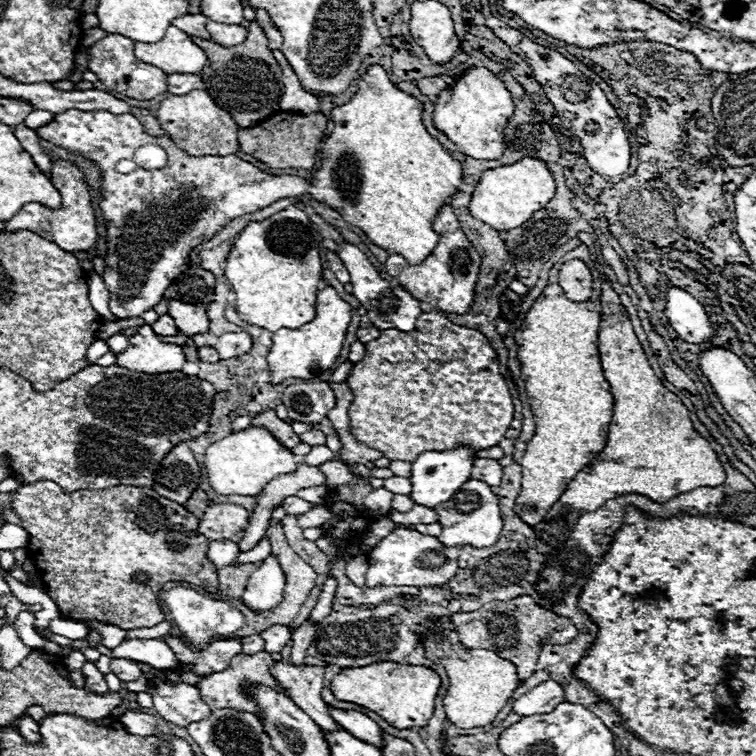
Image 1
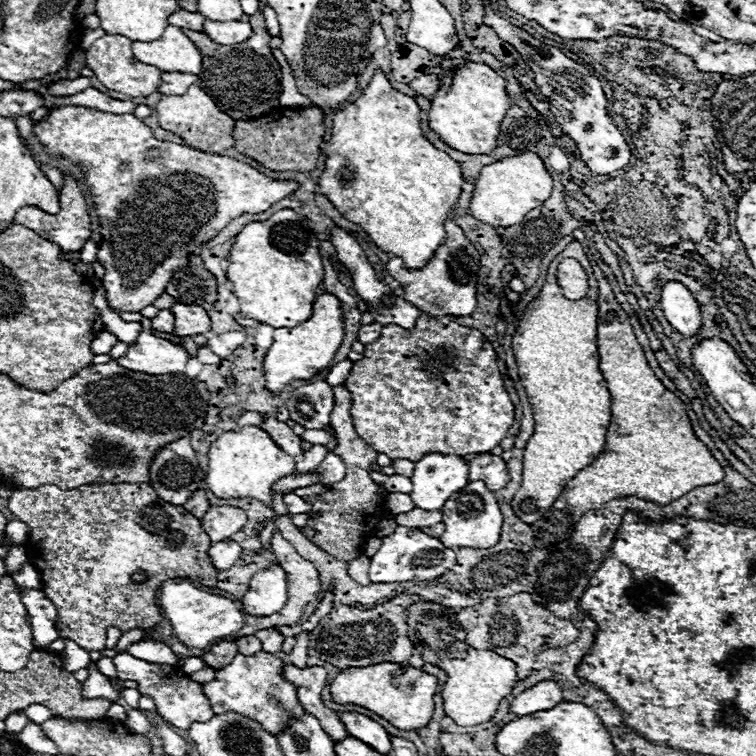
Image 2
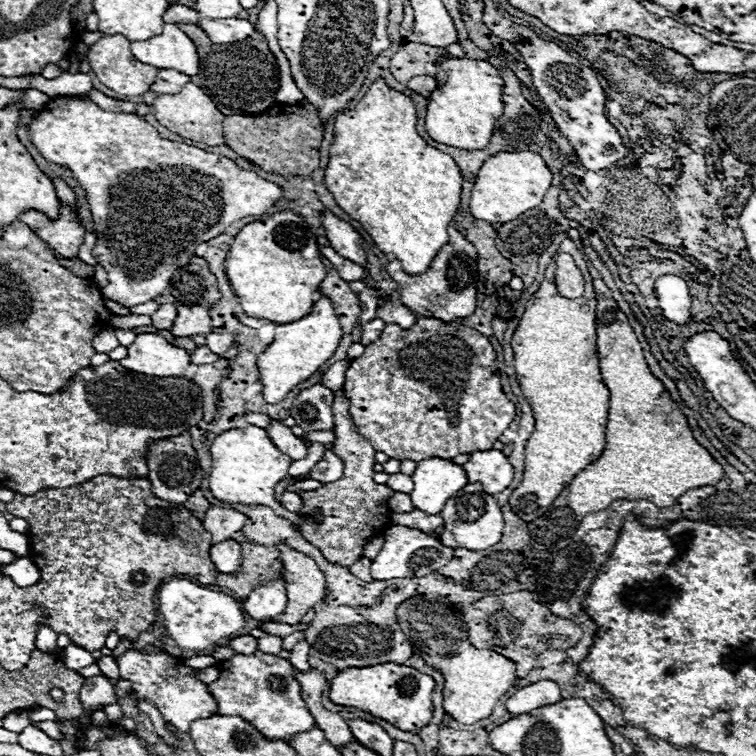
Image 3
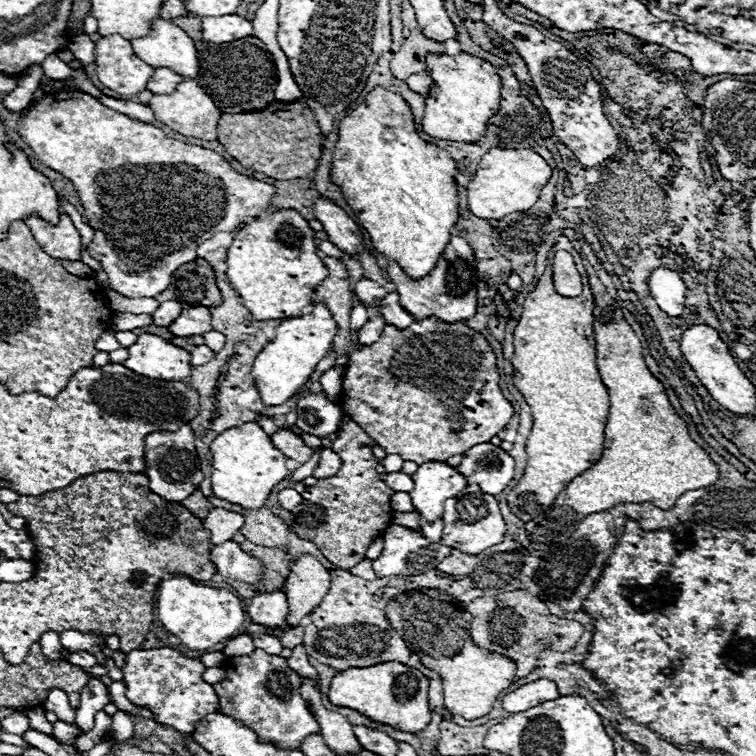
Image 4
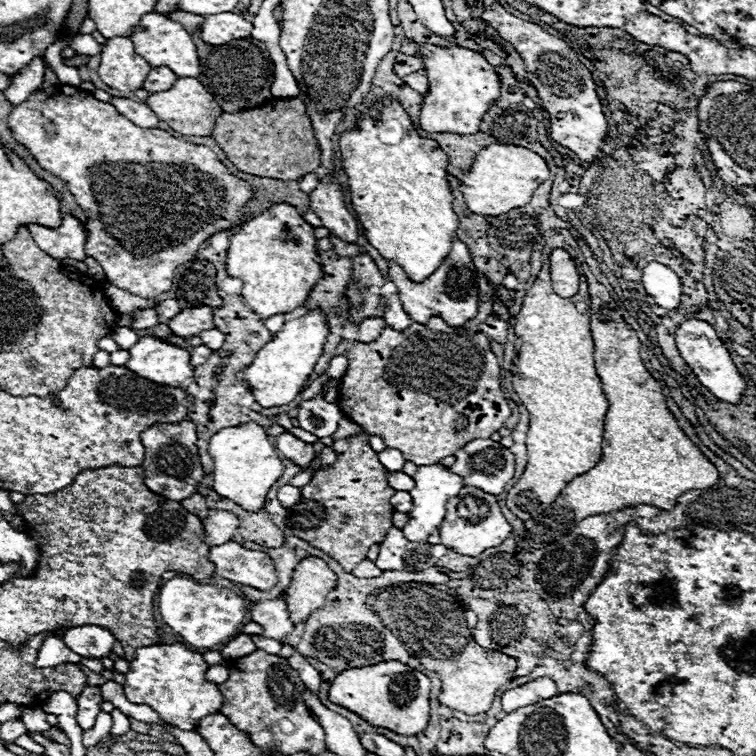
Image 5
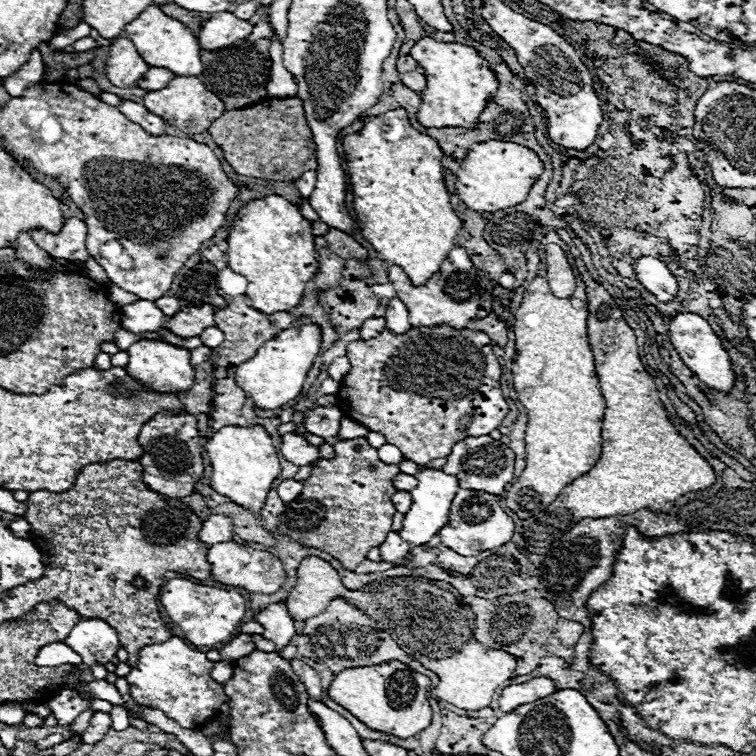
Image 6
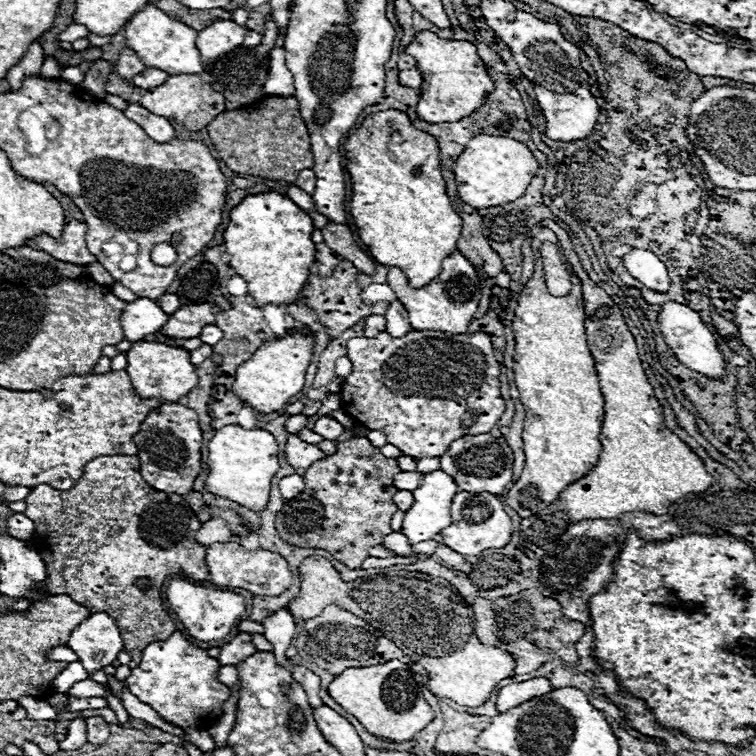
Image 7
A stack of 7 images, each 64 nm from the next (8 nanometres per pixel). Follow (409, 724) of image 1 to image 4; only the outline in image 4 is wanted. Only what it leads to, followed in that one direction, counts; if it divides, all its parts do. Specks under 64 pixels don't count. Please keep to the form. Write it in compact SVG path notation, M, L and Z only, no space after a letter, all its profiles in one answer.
M384 662L368 668L348 668L332 678L328 698L332 704L352 708L374 722L388 724L400 732L416 734L430 724L432 710L428 702L430 678L420 670L404 666L400 662Z

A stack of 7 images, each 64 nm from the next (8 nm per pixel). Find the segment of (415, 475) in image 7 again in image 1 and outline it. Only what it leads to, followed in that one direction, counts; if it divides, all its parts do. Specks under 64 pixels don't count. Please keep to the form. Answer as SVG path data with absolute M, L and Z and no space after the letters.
M392 476L392 478L386 478L386 480L384 480L384 488L390 490L392 494L404 494L404 496L408 496L410 490L412 490L412 484L410 484L408 478Z

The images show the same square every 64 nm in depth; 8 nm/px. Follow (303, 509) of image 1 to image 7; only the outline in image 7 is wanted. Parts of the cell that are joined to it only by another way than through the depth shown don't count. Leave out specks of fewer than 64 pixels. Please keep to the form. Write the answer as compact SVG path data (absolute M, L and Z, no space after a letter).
M292 474L292 476L286 476L280 480L280 494L284 500L296 498L302 490L304 490L304 480L300 474Z

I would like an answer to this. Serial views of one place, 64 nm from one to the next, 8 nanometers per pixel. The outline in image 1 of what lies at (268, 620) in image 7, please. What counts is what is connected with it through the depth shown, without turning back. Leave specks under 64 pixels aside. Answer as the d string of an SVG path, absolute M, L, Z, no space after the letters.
M270 554L258 566L258 570L254 570L250 574L250 578L246 582L246 590L242 594L242 602L256 612L272 610L282 600L282 590L286 584L284 580L286 578L278 564L278 558L274 554Z

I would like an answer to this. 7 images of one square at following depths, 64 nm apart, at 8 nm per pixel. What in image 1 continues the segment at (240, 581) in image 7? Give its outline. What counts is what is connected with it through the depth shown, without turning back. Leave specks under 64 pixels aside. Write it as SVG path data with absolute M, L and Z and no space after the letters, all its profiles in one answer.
M210 542L206 554L216 568L224 568L224 566L232 566L240 550L236 542Z

